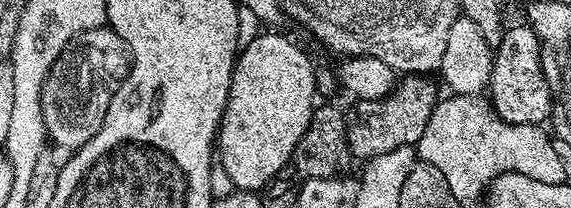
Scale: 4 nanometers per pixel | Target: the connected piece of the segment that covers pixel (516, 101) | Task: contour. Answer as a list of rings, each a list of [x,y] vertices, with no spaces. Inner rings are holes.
[[[522,24],[522,26],[513,26],[510,30],[508,27],[502,33],[501,42],[495,48],[493,56],[493,71],[489,77],[487,94],[491,99],[493,111],[505,122],[536,126],[544,123],[544,118],[546,121],[552,115],[553,97],[551,96],[549,85],[543,76],[543,68],[541,67],[541,41],[537,39],[537,33],[533,31],[532,26]]]

